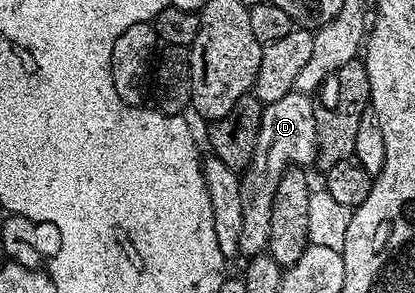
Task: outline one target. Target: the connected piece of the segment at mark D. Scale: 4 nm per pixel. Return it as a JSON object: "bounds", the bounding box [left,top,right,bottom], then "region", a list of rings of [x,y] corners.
{"bounds":[239,93,317,259],"region":[[[292,93],[283,96],[274,102],[264,103],[261,111],[261,127],[259,136],[255,140],[255,152],[251,156],[249,165],[240,175],[241,203],[243,204],[243,232],[239,236],[239,251],[246,259],[255,257],[256,254],[266,253],[271,232],[271,208],[275,204],[275,188],[285,171],[291,164],[301,164],[306,158],[309,164],[317,161],[317,110],[313,106],[314,99],[307,94]]]}

